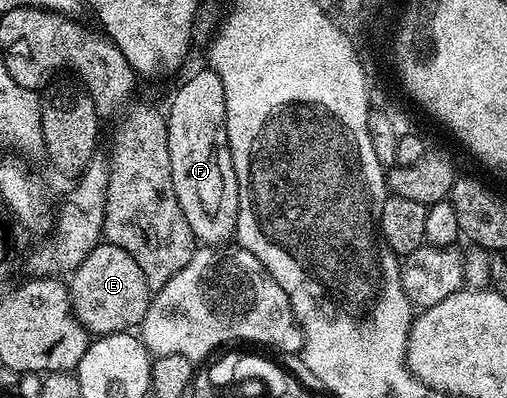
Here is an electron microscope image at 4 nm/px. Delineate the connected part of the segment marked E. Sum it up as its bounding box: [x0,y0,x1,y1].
[67,242,154,338]

